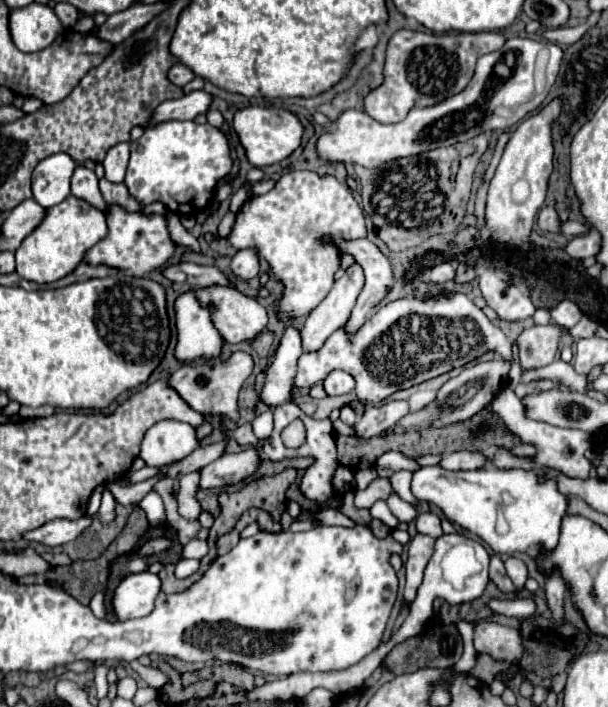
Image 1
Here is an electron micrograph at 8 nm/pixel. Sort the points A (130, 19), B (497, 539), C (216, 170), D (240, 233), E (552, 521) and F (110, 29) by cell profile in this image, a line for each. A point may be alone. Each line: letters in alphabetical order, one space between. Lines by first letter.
A F
B E
C
D

